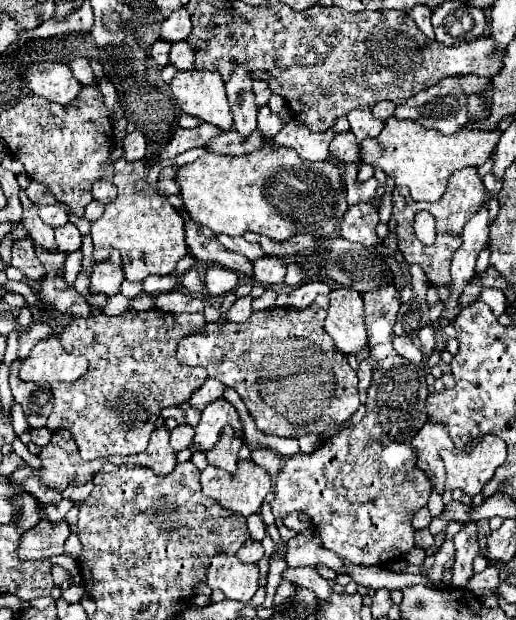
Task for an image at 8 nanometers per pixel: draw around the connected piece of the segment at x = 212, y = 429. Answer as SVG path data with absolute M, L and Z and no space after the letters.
M217 399L215 403L207 405L205 411L201 413L201 421L195 427L193 447L211 449L211 445L217 443L219 433L221 433L221 429L225 425L233 427L233 431L237 435L241 435L241 439L245 439L245 435L243 435L243 423L241 423L241 417L239 417L237 409L227 399Z

